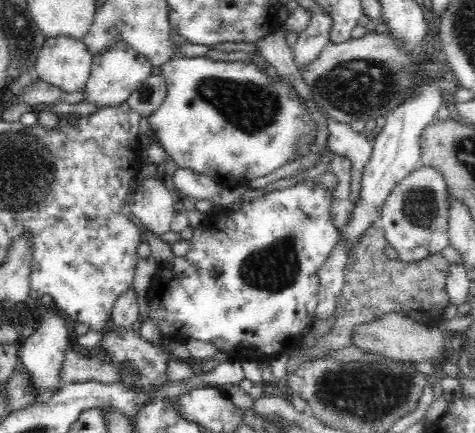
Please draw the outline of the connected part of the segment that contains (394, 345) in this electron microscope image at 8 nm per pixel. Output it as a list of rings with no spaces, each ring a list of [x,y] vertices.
[[[386,313],[371,323],[358,325],[352,333],[353,345],[362,351],[390,358],[396,362],[428,361],[444,352],[446,335],[442,328],[418,325],[412,318],[400,313]]]

